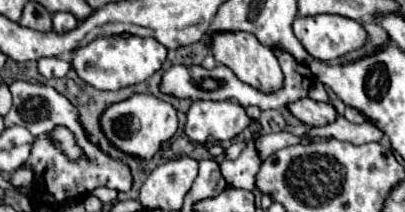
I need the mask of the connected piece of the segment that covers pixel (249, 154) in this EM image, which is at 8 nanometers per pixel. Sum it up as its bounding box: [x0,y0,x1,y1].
[220,141,262,191]

